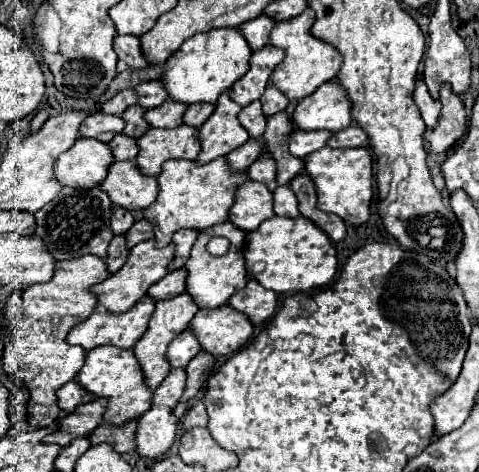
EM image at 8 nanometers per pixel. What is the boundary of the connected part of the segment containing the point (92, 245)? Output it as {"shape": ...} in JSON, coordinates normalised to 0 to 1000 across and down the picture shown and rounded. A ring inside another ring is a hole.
{"shape":[[[132,396],[123,405],[123,413],[94,439],[86,439],[86,447],[73,451],[73,498],[90,511],[94,528],[102,536],[111,536],[111,549],[127,553],[127,549],[157,549],[169,540],[203,540],[203,544],[219,544],[223,536],[223,570],[232,578],[248,574],[261,553],[265,553],[265,519],[261,519],[261,502],[236,502],[232,485],[228,485],[228,460],[232,460],[232,426],[228,417],[207,400],[144,400]],[[232,511],[232,515],[228,515]],[[228,519],[228,528],[223,528]]]}

